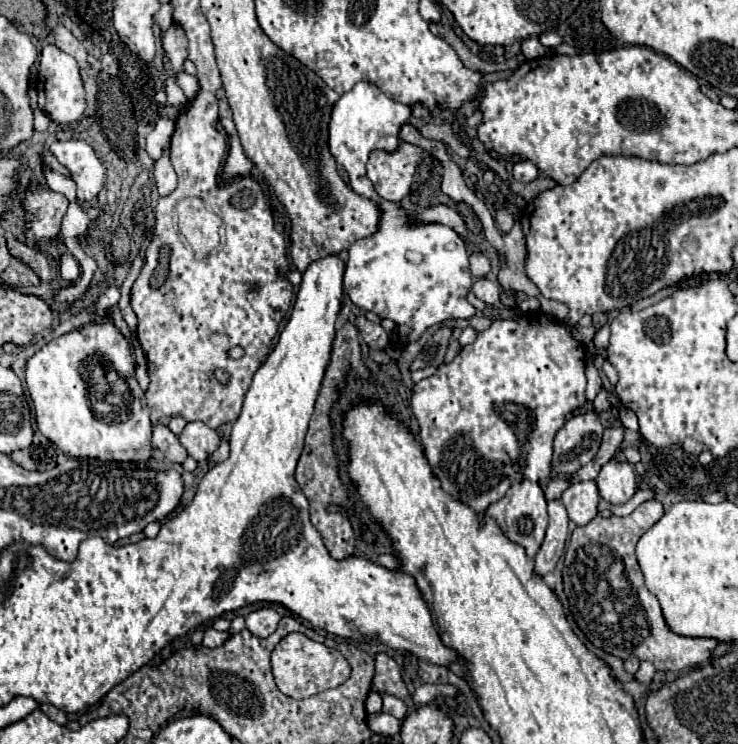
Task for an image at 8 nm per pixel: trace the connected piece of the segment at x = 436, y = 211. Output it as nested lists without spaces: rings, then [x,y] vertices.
[[[442,204],[440,206],[432,206],[432,208],[424,210],[424,212],[418,212],[414,218],[420,220],[420,222],[440,222],[440,224],[446,224],[446,226],[454,228],[462,238],[466,236],[464,220],[458,216],[456,210],[452,210],[448,206],[442,206]]]

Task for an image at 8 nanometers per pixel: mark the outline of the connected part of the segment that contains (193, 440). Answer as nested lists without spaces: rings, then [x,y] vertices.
[[[188,422],[178,440],[196,462],[208,460],[220,444],[220,436],[216,434],[216,430],[212,430],[204,422]]]

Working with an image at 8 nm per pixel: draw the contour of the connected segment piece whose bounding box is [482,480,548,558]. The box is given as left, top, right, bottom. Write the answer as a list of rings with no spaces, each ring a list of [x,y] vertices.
[[[524,480],[520,484],[514,484],[508,494],[494,502],[482,516],[482,520],[488,520],[492,518],[504,536],[508,536],[508,540],[512,540],[514,544],[520,544],[528,558],[534,558],[536,552],[540,550],[542,546],[542,540],[544,540],[544,532],[546,532],[546,526],[548,526],[548,514],[546,514],[546,500],[544,500],[544,492],[536,482],[530,482],[530,480]]]

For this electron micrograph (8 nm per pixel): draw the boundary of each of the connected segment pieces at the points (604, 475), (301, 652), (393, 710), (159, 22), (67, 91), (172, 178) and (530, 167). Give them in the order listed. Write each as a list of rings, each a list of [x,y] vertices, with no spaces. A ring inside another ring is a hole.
[[[610,460],[600,468],[596,478],[598,492],[608,504],[624,504],[636,492],[636,472],[628,462]]]
[[[300,632],[286,634],[286,638],[282,638],[274,646],[270,660],[272,660],[272,672],[280,692],[284,692],[290,698],[308,698],[308,696],[320,694],[324,690],[340,686],[350,676],[350,666],[336,648],[328,648],[320,642],[314,642]]]
[[[386,694],[382,700],[384,700],[382,712],[392,714],[392,716],[398,716],[398,718],[404,718],[404,714],[406,714],[406,710],[408,710],[408,706],[404,704],[404,700],[400,700],[400,698],[396,698],[396,696],[388,696],[388,694]]]
[[[162,6],[160,10],[158,10],[158,14],[154,14],[154,22],[156,22],[156,26],[158,26],[158,34],[160,34],[160,40],[162,40],[162,36],[164,36],[164,32],[170,28],[170,24],[172,24],[172,8],[170,6]]]
[[[52,44],[44,46],[42,54],[40,54],[38,106],[52,118],[52,122],[62,124],[62,126],[78,122],[86,110],[86,92],[82,86],[80,68],[78,68],[76,60]]]
[[[164,148],[162,158],[154,164],[154,178],[156,178],[156,188],[160,196],[168,196],[176,188],[176,172],[172,168],[168,148]]]
[[[520,160],[512,168],[512,176],[518,182],[532,182],[538,176],[538,168],[530,160]]]

